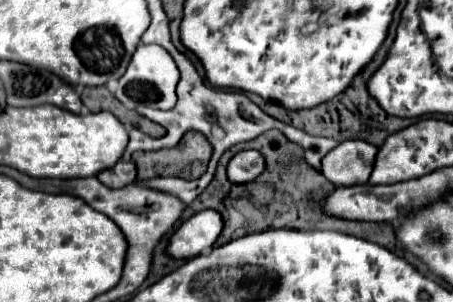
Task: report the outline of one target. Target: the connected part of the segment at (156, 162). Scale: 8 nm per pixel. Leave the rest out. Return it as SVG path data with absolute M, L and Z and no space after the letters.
M187 132L175 148L135 152L133 162L137 164L139 180L155 176L177 176L191 180L205 174L211 154L213 146L201 132Z

